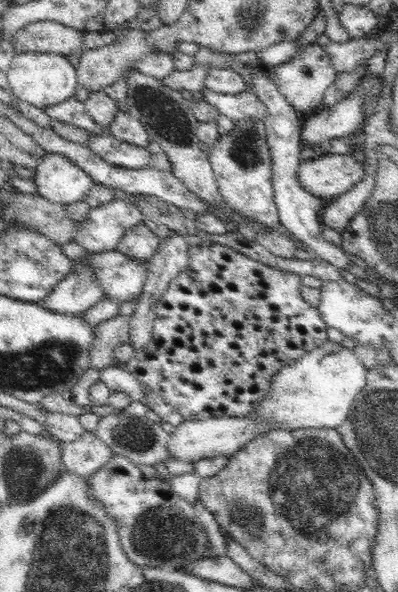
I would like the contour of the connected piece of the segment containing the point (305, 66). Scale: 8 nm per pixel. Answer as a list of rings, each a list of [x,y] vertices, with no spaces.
[[[316,43],[305,46],[303,51],[299,51],[291,59],[275,66],[272,73],[281,95],[295,111],[303,113],[321,105],[325,91],[328,90],[338,75],[330,57],[324,51],[324,47]]]

